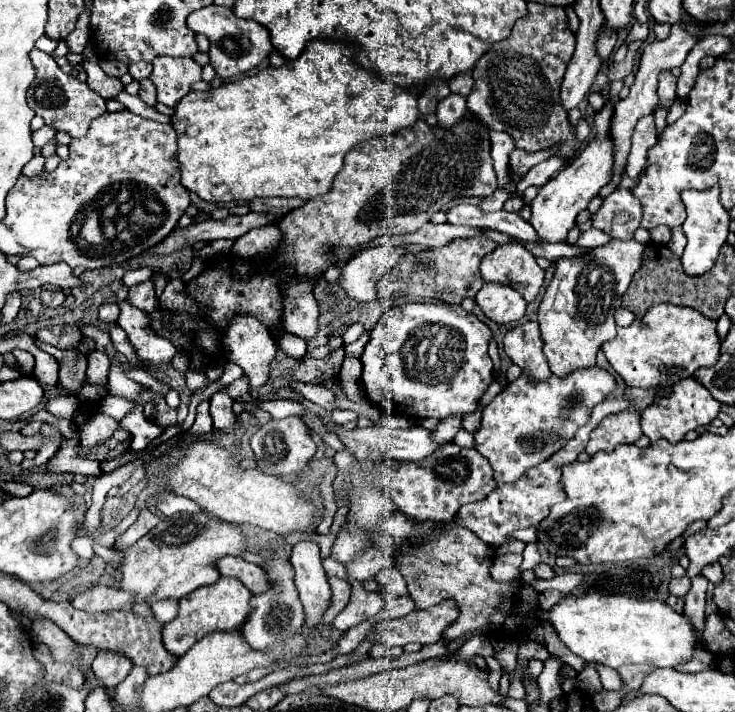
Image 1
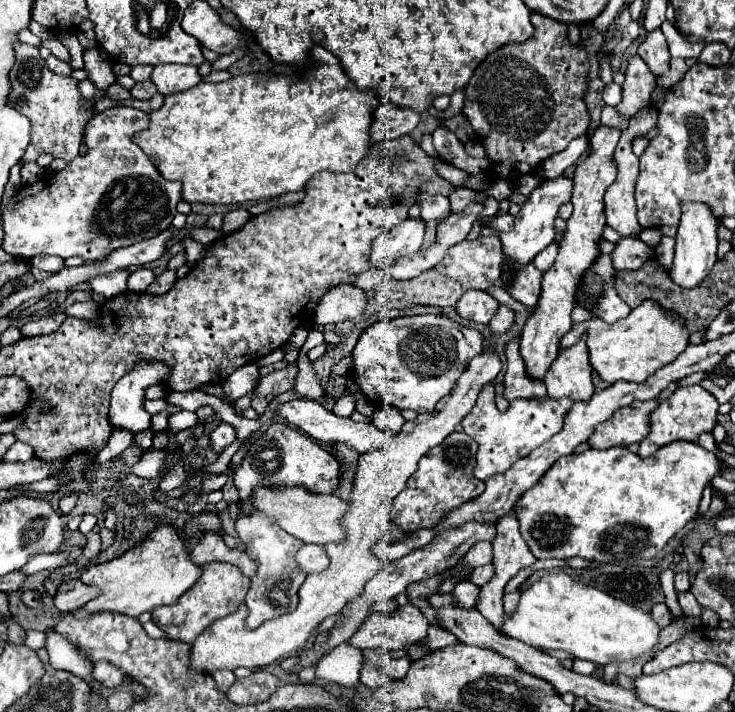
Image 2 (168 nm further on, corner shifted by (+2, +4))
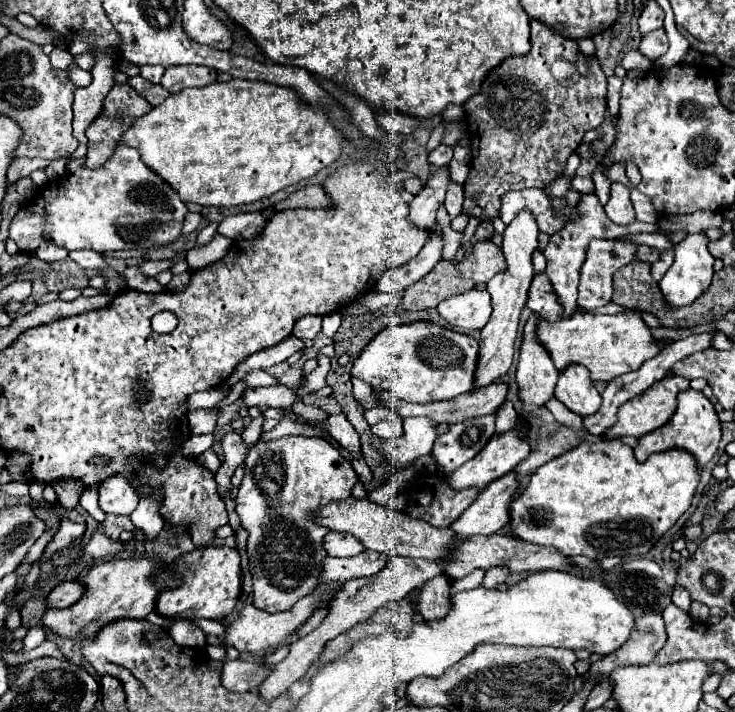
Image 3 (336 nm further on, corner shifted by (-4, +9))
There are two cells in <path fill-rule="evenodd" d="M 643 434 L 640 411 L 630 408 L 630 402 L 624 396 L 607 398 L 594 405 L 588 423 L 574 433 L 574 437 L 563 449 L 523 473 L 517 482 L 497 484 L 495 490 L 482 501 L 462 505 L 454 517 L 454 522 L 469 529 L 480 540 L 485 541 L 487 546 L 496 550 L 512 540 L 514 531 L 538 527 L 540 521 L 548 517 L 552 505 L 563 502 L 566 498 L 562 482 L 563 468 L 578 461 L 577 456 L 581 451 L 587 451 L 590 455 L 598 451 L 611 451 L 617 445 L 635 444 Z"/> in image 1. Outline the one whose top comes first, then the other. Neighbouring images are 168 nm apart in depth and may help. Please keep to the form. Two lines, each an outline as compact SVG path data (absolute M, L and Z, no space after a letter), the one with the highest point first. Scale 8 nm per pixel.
M624 396L621 398L610 397L598 405L594 405L588 423L574 433L574 437L567 442L567 445L564 445L563 449L557 451L551 458L547 458L547 461L543 461L523 473L517 482L497 484L495 490L482 501L462 505L454 517L454 522L475 533L475 536L495 550L501 545L509 543L514 531L526 527L538 527L540 521L548 517L552 505L562 503L566 498L562 482L563 468L578 461L577 456L581 451L585 451L591 431L601 423L601 420L611 414L623 412L627 408L630 408L630 402L626 401Z
M627 408L601 420L590 433L585 451L590 455L598 451L611 451L617 445L635 444L643 435L640 425L640 411Z

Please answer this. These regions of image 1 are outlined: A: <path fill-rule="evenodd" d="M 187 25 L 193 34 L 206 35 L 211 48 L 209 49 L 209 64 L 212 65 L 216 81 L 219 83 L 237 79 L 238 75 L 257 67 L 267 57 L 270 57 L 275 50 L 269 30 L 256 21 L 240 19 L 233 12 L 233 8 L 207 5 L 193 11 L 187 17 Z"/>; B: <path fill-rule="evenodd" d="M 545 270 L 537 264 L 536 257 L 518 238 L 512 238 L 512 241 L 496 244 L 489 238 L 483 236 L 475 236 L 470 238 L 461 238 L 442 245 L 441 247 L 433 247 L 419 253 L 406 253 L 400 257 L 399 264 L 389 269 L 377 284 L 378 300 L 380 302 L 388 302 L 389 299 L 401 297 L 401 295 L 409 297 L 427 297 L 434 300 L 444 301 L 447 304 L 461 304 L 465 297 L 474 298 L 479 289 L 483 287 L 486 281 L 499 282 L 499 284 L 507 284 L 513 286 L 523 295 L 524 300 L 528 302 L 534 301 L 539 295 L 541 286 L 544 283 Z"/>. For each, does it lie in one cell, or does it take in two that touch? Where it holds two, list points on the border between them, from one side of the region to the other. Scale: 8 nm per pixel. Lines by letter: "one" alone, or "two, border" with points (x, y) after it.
A: one
B: two, border (496, 244), (479, 262), (480, 276), (485, 281)

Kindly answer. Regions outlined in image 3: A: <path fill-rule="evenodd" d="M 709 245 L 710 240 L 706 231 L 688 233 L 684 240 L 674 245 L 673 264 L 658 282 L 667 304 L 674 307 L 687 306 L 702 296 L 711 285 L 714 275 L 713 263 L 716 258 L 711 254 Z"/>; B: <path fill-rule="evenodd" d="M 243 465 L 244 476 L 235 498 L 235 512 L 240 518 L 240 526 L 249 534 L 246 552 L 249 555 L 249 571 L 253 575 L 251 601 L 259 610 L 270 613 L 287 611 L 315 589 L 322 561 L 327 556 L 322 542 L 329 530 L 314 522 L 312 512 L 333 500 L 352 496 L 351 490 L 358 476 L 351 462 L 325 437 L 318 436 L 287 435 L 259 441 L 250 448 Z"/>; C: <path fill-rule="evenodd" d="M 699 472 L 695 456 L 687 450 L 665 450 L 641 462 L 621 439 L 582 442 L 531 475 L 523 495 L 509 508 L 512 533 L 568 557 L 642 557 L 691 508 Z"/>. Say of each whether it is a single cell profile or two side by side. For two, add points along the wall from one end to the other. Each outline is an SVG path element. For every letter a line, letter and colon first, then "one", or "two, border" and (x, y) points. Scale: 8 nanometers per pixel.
A: one
B: one
C: one

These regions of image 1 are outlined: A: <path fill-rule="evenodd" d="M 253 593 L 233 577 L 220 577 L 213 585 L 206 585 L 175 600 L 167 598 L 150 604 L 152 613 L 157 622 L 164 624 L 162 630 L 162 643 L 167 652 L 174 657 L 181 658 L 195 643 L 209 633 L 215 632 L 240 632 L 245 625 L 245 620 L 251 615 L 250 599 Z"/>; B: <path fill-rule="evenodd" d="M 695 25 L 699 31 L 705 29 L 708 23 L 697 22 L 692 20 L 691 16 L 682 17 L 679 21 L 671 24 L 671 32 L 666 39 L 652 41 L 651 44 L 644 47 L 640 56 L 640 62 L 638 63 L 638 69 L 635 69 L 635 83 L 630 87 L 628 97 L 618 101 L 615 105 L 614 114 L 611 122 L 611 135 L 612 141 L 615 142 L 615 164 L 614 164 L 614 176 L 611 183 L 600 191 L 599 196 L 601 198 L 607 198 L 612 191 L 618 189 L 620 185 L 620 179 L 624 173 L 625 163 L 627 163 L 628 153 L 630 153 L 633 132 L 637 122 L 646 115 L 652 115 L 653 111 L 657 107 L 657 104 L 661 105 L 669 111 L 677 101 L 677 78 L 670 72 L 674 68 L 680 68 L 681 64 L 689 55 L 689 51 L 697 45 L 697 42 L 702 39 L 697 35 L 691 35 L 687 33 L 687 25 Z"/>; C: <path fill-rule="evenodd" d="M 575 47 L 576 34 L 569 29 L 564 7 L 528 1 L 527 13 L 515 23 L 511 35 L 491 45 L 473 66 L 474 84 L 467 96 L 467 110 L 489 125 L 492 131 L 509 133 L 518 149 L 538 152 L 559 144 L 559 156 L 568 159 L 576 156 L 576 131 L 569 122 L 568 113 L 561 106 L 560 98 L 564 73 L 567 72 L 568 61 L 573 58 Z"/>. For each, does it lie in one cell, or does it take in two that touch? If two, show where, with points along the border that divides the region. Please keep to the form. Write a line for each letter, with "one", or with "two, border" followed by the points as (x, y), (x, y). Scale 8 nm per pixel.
A: two, border (179, 600), (176, 615), (164, 624)
B: two, border (669, 70), (667, 69), (658, 75), (658, 103)
C: one

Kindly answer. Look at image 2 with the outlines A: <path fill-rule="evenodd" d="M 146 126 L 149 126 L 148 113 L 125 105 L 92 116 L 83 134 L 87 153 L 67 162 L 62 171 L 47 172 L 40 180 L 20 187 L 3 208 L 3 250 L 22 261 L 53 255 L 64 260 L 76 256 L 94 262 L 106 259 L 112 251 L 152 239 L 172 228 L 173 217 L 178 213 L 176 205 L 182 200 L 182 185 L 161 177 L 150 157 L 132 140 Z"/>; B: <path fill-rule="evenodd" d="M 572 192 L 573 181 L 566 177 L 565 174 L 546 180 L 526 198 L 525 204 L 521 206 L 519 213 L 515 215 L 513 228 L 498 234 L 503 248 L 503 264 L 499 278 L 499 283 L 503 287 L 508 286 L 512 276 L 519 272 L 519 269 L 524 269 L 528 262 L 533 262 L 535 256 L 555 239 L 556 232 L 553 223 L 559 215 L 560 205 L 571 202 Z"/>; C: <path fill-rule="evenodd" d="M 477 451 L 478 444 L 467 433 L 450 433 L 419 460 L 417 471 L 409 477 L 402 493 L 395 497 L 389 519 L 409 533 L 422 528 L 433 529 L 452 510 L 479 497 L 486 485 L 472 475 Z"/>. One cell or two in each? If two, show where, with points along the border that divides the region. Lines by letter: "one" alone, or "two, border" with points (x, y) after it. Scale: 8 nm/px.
A: one
B: one
C: one

